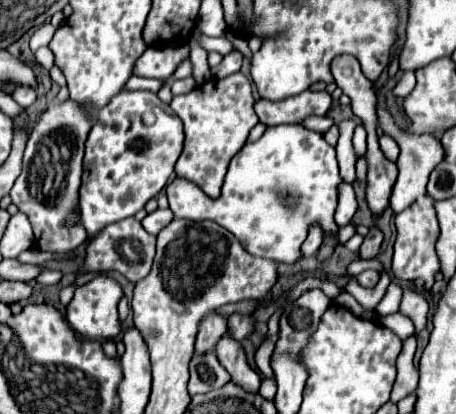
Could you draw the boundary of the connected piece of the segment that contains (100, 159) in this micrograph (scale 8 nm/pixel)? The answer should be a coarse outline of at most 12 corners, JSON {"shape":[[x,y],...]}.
{"shape":[[122,89],[86,141],[86,231],[144,209],[184,143],[156,93]]}

